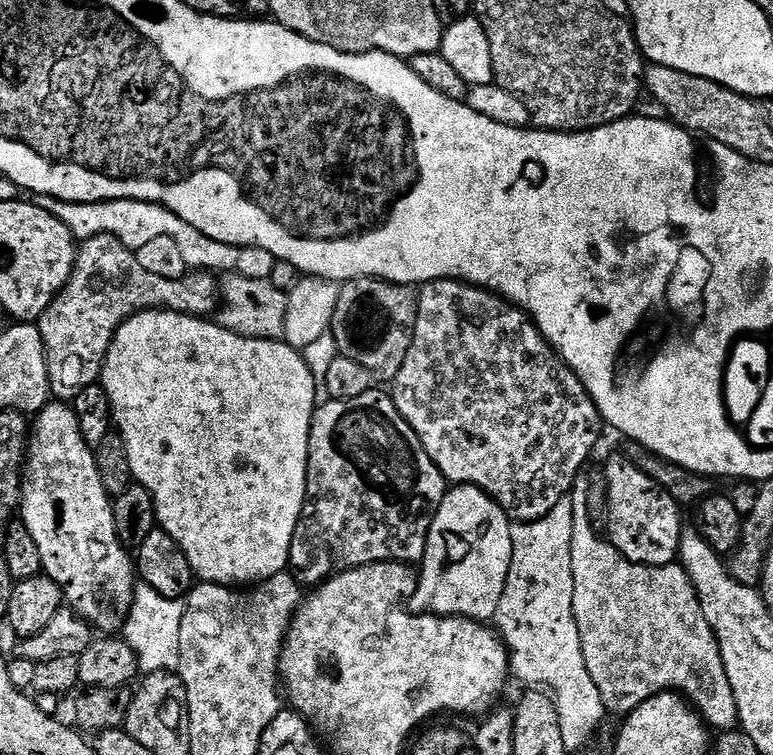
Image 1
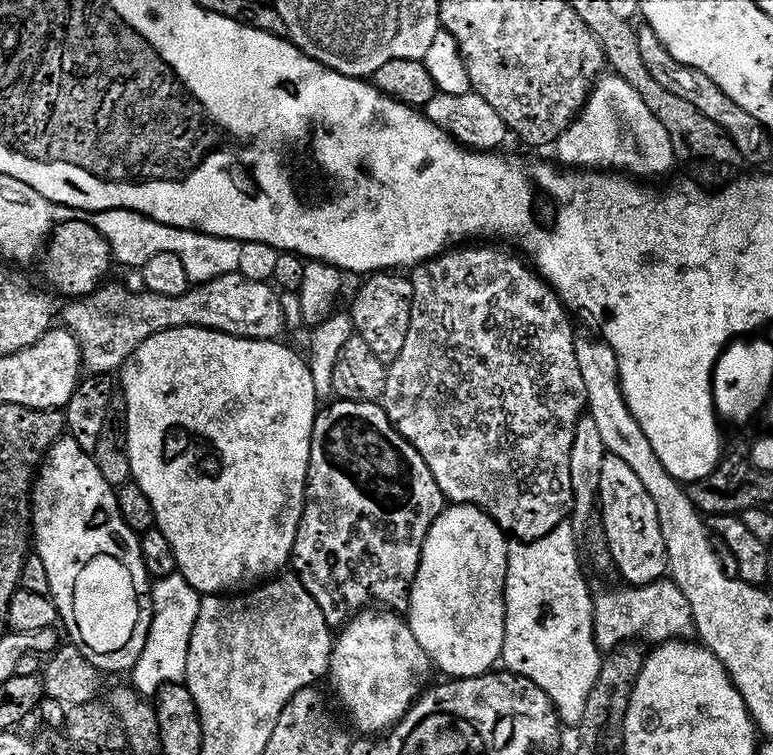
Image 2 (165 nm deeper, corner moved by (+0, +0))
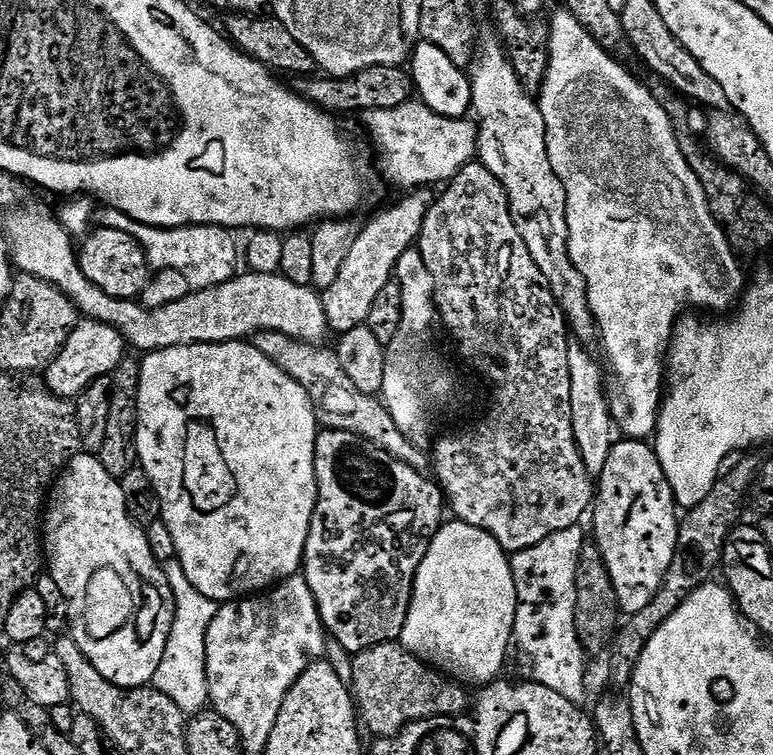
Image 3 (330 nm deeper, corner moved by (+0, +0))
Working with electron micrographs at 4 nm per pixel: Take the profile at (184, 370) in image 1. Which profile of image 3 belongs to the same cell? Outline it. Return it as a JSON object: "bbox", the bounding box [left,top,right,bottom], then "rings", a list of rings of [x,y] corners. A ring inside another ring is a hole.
{"bbox":[136,340,318,602],"rings":[[[231,340],[230,342],[222,342],[221,344],[170,346],[166,350],[147,353],[147,355],[140,360],[138,430],[136,431],[136,454],[138,464],[150,478],[150,482],[154,486],[154,490],[160,499],[160,515],[164,524],[170,526],[170,535],[174,538],[174,546],[176,547],[176,560],[182,566],[182,570],[186,570],[186,578],[190,578],[190,582],[194,582],[196,589],[202,590],[202,594],[206,594],[206,598],[217,602],[239,600],[245,596],[263,593],[265,590],[271,589],[273,586],[279,584],[281,580],[288,580],[301,571],[304,562],[306,538],[310,534],[310,522],[314,518],[314,510],[316,509],[316,438],[318,435],[316,419],[318,419],[318,413],[316,409],[313,408],[312,400],[306,394],[306,390],[302,390],[302,386],[298,386],[298,382],[294,382],[294,378],[290,378],[290,374],[278,370],[278,366],[274,366],[274,362],[270,362],[270,358],[266,358],[266,354],[262,354],[262,350],[258,350],[255,343],[245,342],[244,340]]]}

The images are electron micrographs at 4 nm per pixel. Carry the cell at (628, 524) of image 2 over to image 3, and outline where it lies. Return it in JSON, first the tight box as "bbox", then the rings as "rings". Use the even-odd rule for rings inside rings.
{"bbox":[594,438,681,614],"rings":[[[620,438],[613,443],[606,470],[594,492],[595,544],[600,547],[621,613],[631,614],[650,606],[664,581],[678,542],[681,517],[670,482],[656,457],[656,449],[643,440]]]}

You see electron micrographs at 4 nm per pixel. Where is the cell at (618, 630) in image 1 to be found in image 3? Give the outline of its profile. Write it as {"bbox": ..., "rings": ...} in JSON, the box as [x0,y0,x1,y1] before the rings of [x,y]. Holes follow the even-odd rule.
{"bbox":[569,342,614,478],"rings":[[[579,342],[569,343],[570,422],[574,426],[574,442],[578,446],[578,454],[582,454],[582,462],[589,474],[598,478],[602,470],[606,470],[606,458],[610,458],[614,443],[614,412],[610,404],[608,408],[608,400],[604,397],[604,380],[600,368],[588,352],[591,351]]]}

